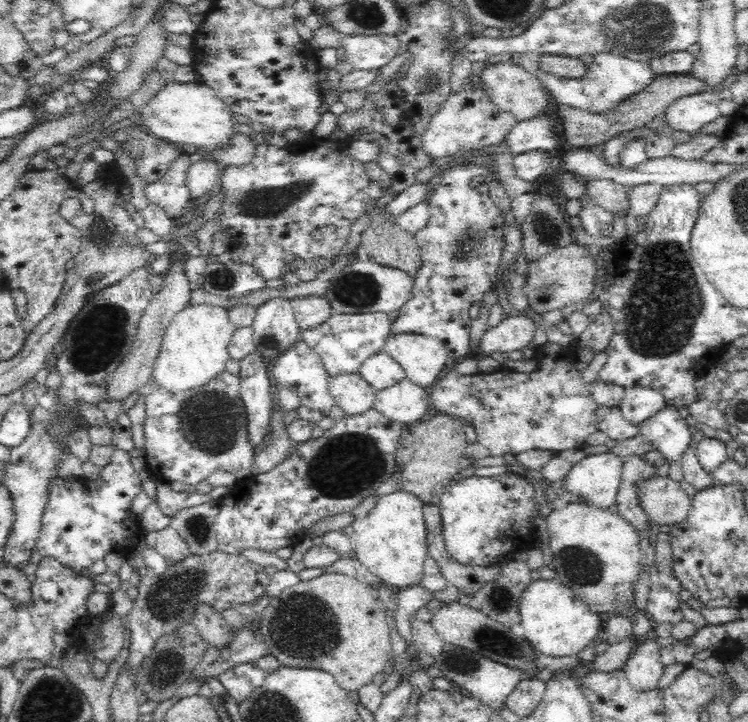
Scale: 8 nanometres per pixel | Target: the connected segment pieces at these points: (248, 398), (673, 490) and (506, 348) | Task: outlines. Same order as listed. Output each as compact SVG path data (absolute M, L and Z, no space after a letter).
M256 350L239 360L241 380L241 399L247 410L248 440L254 447L258 446L269 427L271 404L274 395L270 391L268 379L269 362Z
M655 475L639 483L638 497L648 520L657 525L682 522L692 508L692 496L669 477Z
M530 313L504 315L498 326L488 327L480 338L476 354L491 356L494 352L512 352L532 345L535 325Z

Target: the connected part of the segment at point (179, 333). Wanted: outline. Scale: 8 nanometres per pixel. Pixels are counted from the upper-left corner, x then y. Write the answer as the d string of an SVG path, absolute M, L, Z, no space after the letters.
M196 303L177 312L164 334L149 382L176 394L202 386L224 372L235 332L227 312L227 308Z

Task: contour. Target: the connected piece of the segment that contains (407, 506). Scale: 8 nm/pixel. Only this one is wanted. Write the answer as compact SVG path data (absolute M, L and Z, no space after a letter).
M401 488L386 495L377 495L376 505L370 507L368 513L358 516L351 524L353 533L351 542L357 559L368 569L381 578L384 583L403 589L418 585L423 573L423 564L427 554L427 530L423 515L423 502L411 492Z

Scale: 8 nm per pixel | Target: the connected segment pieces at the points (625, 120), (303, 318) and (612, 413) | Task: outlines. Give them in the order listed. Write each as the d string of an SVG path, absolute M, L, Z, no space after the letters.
M688 73L679 75L657 75L650 83L650 86L640 90L638 94L628 96L616 110L612 112L602 112L602 114L592 114L577 108L570 108L556 104L556 116L563 127L563 135L566 144L574 148L599 149L603 143L617 136L619 133L643 127L656 116L664 115L666 108L675 100L684 96L692 96L705 90L706 82Z
M306 295L291 300L295 319L302 332L308 328L318 328L333 313L333 308L325 296Z
M618 406L597 408L597 427L612 440L628 440L639 433L639 426L624 418Z

